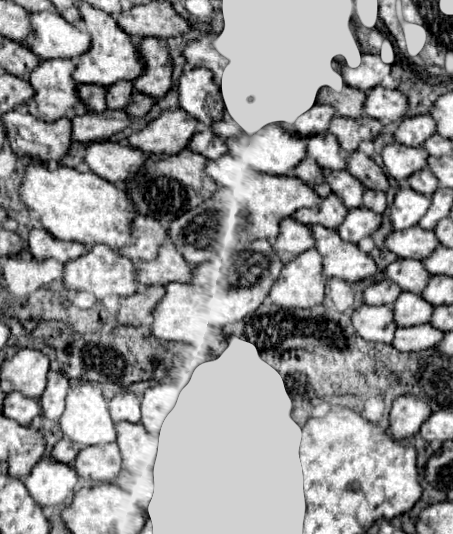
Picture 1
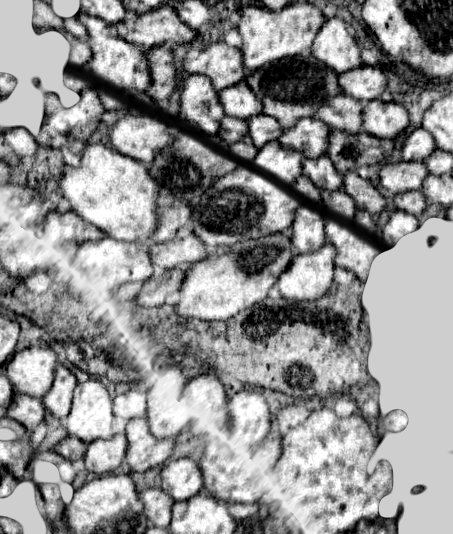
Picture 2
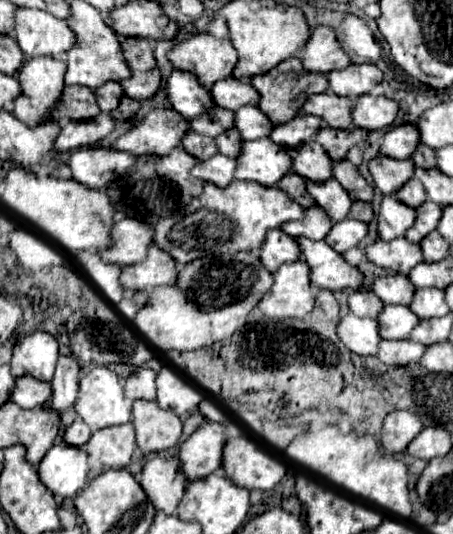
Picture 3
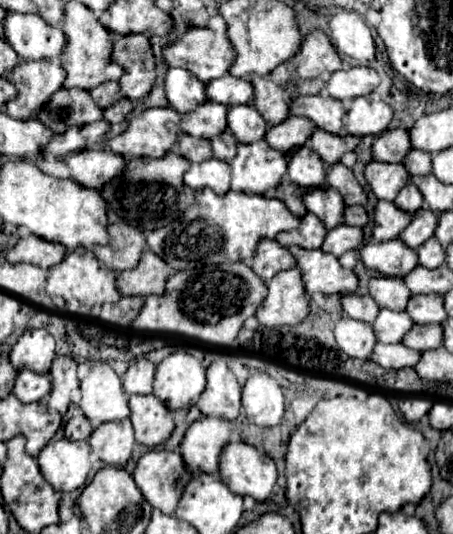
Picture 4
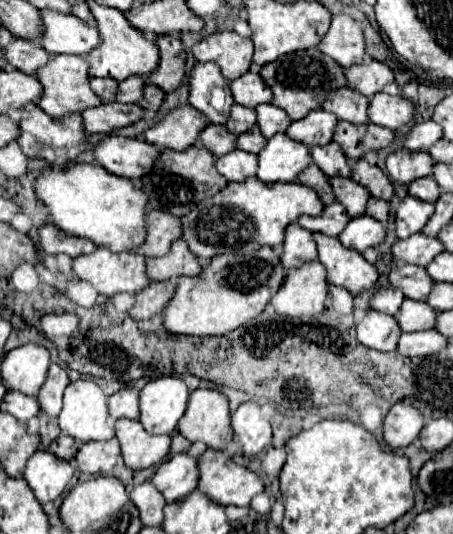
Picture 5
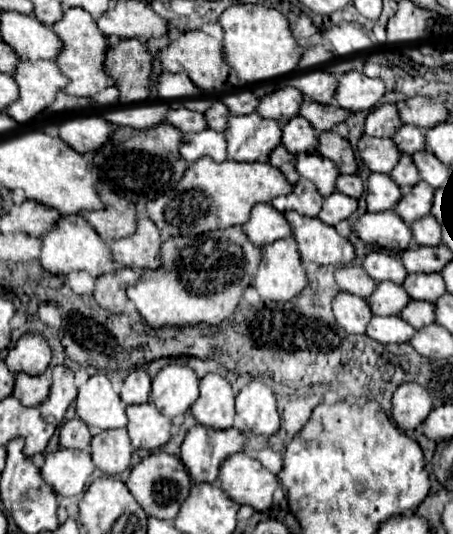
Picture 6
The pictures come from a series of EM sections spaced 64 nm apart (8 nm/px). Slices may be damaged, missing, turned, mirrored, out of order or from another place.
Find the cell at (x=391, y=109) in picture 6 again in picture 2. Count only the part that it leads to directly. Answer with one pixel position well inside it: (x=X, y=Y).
(x=419, y=145)

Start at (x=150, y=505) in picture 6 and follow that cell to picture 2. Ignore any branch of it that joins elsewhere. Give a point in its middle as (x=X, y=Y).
(x=158, y=507)

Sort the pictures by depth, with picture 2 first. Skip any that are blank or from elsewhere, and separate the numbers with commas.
2, 5, 1, 3, 4, 6

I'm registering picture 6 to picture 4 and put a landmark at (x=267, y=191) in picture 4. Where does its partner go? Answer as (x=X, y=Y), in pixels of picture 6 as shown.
(x=267, y=158)

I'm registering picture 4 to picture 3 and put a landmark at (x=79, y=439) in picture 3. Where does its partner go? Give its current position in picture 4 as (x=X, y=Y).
(x=76, y=435)

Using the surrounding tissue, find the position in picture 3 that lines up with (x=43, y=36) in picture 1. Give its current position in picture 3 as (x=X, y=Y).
(x=41, y=36)

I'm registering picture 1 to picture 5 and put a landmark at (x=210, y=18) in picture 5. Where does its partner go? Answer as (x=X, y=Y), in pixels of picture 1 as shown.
(x=208, y=24)

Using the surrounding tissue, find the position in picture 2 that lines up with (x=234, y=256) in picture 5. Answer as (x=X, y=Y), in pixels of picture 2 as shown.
(x=235, y=241)

